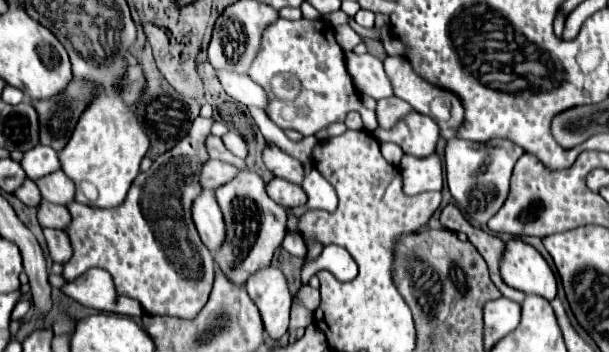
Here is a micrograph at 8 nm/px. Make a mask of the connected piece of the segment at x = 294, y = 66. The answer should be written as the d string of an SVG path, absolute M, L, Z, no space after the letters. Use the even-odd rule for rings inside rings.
M278 18L264 30L262 36L268 40L262 40L260 50L248 70L248 76L266 90L268 94L266 114L268 118L272 118L276 126L280 126L282 130L296 130L302 136L312 136L332 122L344 122L348 112L358 110L366 130L373 132L378 128L375 111L362 106L360 94L356 92L356 88L348 78L344 52L334 38L334 28L326 20L300 18L292 22L292 20ZM276 74L290 80L292 74L298 76L302 84L302 92L294 102L282 102L274 98L270 90L270 80Z

